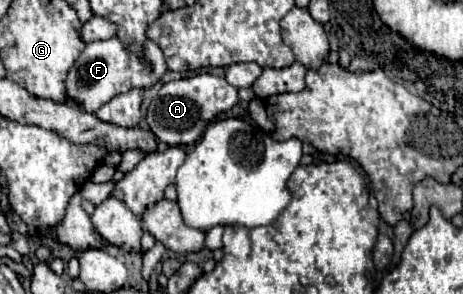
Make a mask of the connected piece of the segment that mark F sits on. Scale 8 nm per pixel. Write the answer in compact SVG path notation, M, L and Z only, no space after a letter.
M118 36L110 40L100 40L100 42L90 42L86 44L86 50L78 56L74 62L72 70L68 72L66 88L68 88L68 98L82 102L82 110L94 114L102 104L110 102L110 98L124 94L126 90L132 88L152 88L162 80L162 76L168 72L164 54L156 42L146 42L146 54L130 54L122 42L118 42Z

